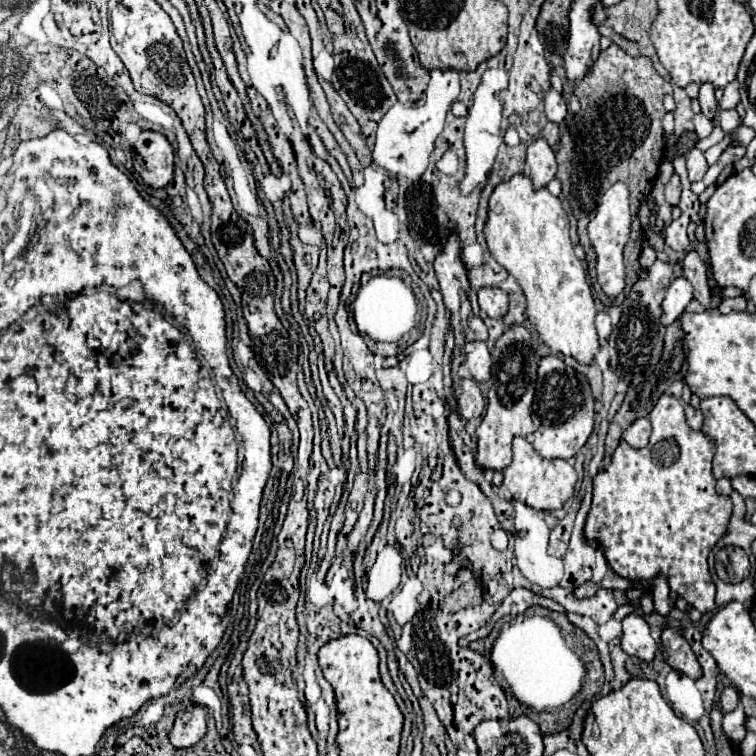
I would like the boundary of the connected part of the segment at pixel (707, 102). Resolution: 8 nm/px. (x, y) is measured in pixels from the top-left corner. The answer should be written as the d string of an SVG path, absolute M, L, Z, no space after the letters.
M702 84L700 86L700 94L698 94L700 106L702 106L702 114L706 118L712 118L716 112L716 98L714 98L714 86L712 84Z

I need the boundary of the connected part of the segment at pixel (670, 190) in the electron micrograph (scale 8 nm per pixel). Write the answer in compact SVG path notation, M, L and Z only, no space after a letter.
M674 174L672 180L666 184L666 192L664 192L666 202L668 202L670 206L676 206L678 200L680 200L680 192L682 192L682 188L680 188L680 180L678 180L678 174Z

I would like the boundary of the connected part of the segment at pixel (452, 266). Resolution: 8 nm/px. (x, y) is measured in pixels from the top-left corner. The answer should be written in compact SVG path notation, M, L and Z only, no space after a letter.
M456 234L448 238L442 254L438 254L434 262L434 268L442 288L444 304L452 314L452 328L456 338L456 346L452 354L452 378L458 380L456 372L464 362L464 334L466 334L466 324L470 314L470 300L466 296L470 282L468 282L468 272L460 260L460 242Z

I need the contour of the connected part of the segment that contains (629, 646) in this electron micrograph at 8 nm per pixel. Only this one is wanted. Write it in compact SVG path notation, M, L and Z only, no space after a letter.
M628 614L622 620L624 634L622 634L622 650L630 656L636 656L644 662L650 662L656 654L656 640L650 634L650 626L646 624L644 616Z

